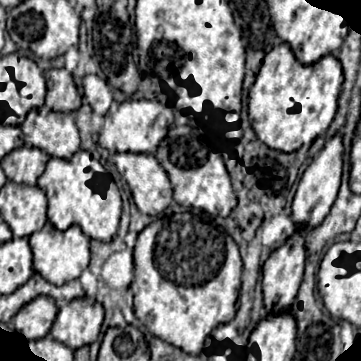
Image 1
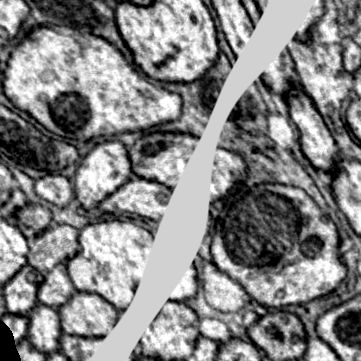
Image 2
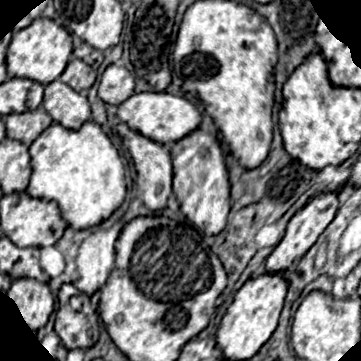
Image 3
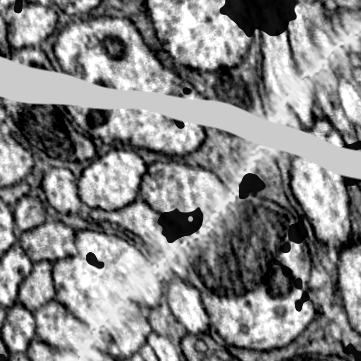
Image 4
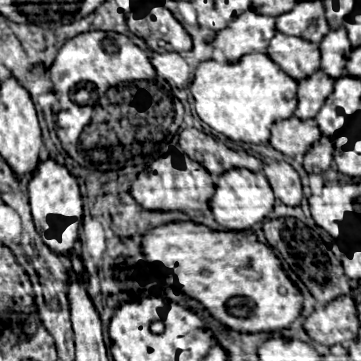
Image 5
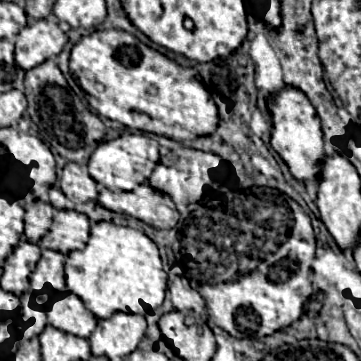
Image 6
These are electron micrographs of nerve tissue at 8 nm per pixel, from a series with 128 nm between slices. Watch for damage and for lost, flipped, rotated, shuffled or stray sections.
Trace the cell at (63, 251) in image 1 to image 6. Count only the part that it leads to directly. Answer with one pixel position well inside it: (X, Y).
(119, 337)

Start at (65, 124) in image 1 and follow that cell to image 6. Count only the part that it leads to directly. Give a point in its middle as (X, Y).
(70, 232)

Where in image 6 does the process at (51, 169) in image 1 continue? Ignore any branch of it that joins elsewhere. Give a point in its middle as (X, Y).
(120, 270)

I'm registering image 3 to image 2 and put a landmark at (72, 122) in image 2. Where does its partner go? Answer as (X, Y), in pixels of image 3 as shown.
(193, 67)

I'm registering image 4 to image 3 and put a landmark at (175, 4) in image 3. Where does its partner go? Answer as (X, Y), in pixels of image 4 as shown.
(38, 55)

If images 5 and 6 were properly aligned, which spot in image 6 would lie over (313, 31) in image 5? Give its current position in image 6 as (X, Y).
(52, 333)

